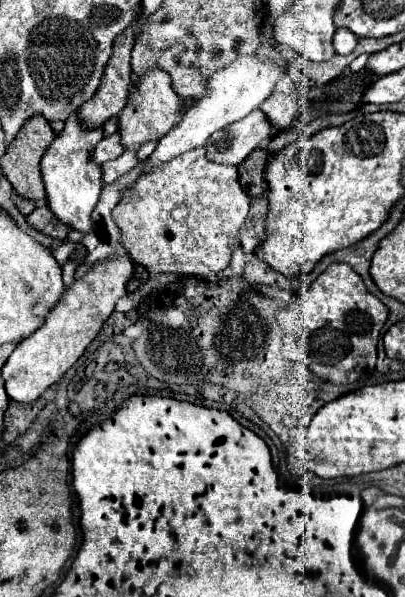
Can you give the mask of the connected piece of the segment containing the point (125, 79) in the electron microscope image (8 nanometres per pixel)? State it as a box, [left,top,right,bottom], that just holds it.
[77,26,133,130]

